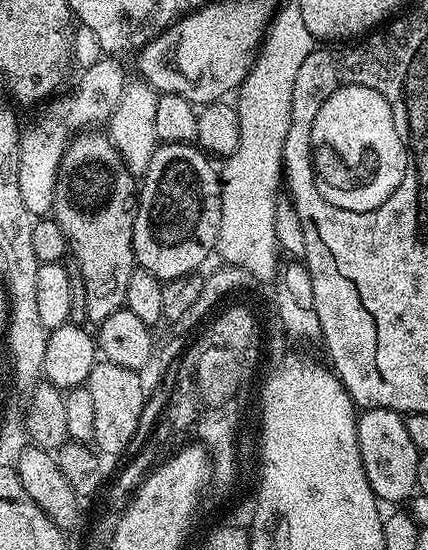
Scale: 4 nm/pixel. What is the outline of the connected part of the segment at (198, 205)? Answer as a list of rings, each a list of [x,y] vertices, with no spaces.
[[[160,143],[156,147],[153,157],[149,161],[149,169],[147,170],[145,176],[145,182],[147,184],[142,184],[141,194],[137,199],[137,206],[135,209],[135,224],[133,225],[133,249],[135,250],[135,261],[136,264],[142,270],[153,273],[161,281],[166,281],[168,279],[179,279],[183,275],[190,275],[192,273],[198,272],[200,270],[199,266],[206,261],[210,255],[216,250],[219,241],[219,226],[221,225],[221,193],[219,188],[221,186],[221,175],[210,163],[212,160],[208,158],[206,154],[198,146],[192,145],[190,143]]]

